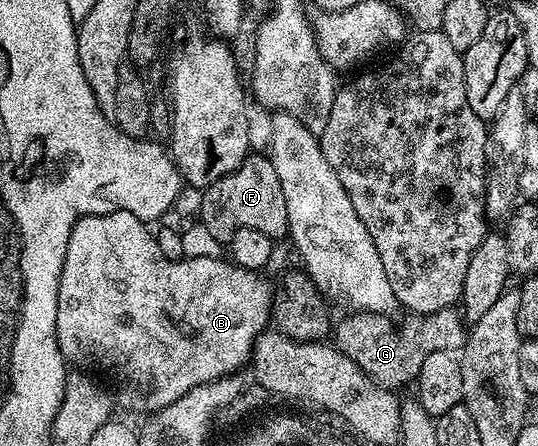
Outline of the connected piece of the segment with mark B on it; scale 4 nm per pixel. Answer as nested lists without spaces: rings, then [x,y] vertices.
[[[104,212],[101,216],[83,216],[76,223],[70,234],[70,242],[66,246],[66,258],[60,275],[56,337],[65,361],[72,362],[77,352],[86,363],[105,368],[118,383],[128,387],[114,392],[119,407],[121,404],[122,407],[133,408],[136,412],[155,414],[164,407],[170,406],[171,403],[178,402],[188,393],[197,391],[203,384],[214,383],[232,372],[243,369],[251,361],[256,340],[269,327],[268,319],[271,321],[274,316],[274,288],[260,277],[263,275],[259,271],[240,268],[228,258],[194,257],[170,261],[163,256],[155,235],[150,230],[148,233],[148,228],[149,225],[138,219],[133,212]]]

